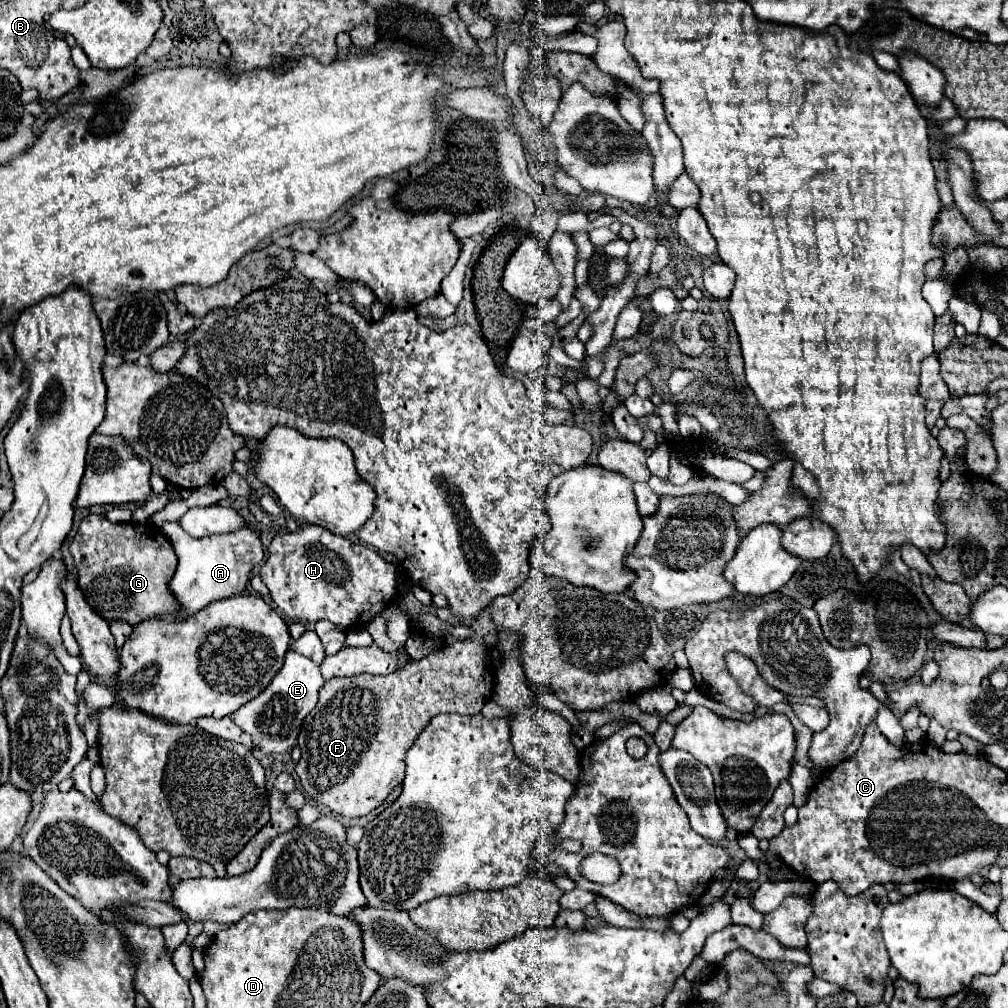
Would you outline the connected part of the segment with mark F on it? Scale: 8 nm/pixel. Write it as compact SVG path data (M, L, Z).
M468 639L468 641L456 641L454 645L446 645L442 649L442 653L436 653L436 655L426 655L424 659L420 661L410 661L404 669L392 673L392 675L354 675L354 677L338 677L338 679L332 679L332 681L326 681L320 689L320 701L318 705L308 713L308 717L304 719L304 725L302 725L302 731L300 731L300 737L298 737L298 747L302 749L302 759L296 763L296 773L302 781L302 787L304 791L316 799L316 803L320 805L326 805L332 813L336 815L342 815L342 817L364 817L368 815L372 809L376 809L388 795L390 791L400 785L404 781L404 755L406 751L412 747L412 743L416 741L416 737L424 731L424 727L430 723L432 717L436 717L438 713L460 713L460 715L476 715L480 713L482 705L490 699L492 695L492 687L494 687L494 675L492 675L492 669L484 657L486 653L486 647L484 643L480 641L474 641L474 639Z

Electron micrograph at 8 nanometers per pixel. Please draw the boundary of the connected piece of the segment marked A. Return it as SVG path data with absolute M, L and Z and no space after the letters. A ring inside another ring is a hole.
M170 521L162 525L162 531L178 555L176 573L168 583L174 599L180 605L180 611L174 615L176 619L190 617L192 613L204 609L212 601L220 601L244 593L254 567L260 565L264 559L262 543L254 527L240 529L236 533L226 533L226 535L212 535L204 539L190 537L180 527L180 523L170 523Z

